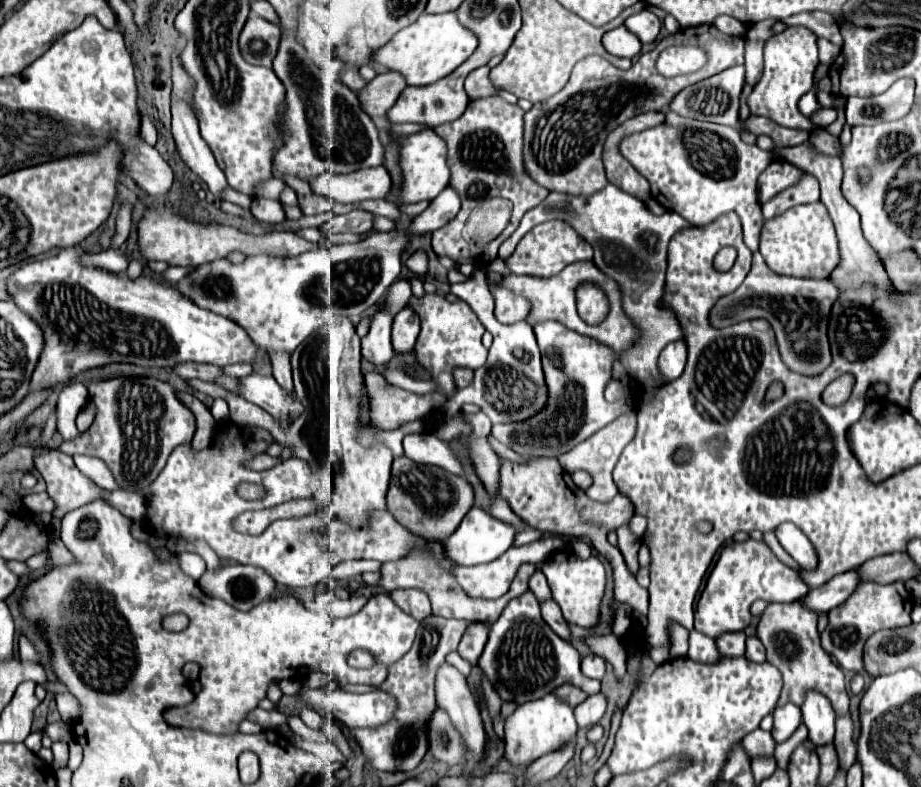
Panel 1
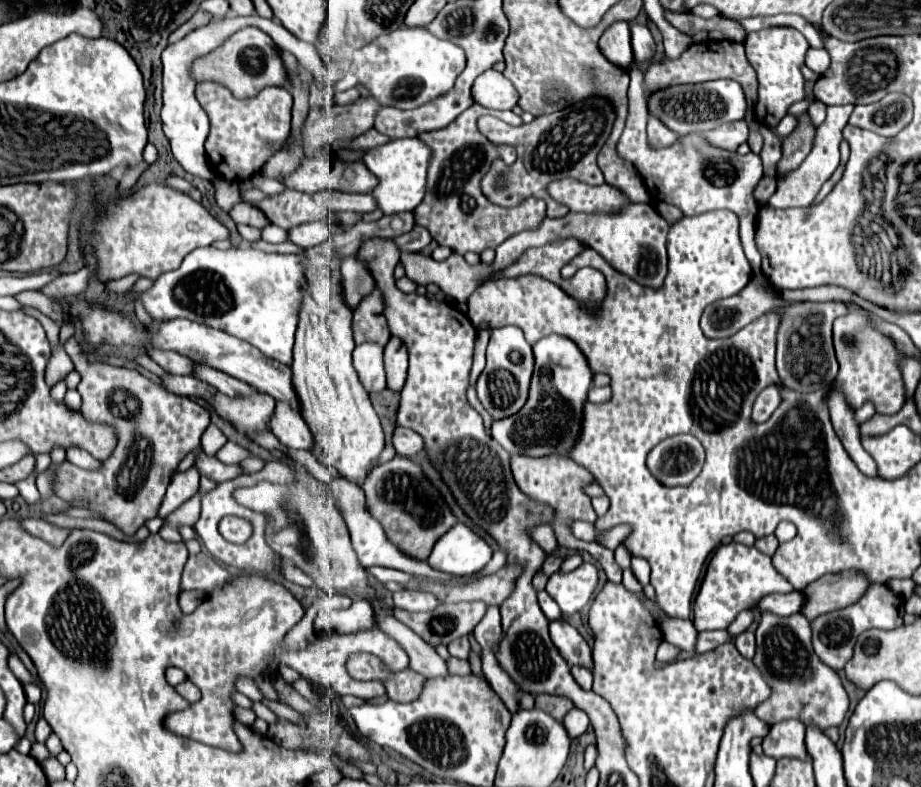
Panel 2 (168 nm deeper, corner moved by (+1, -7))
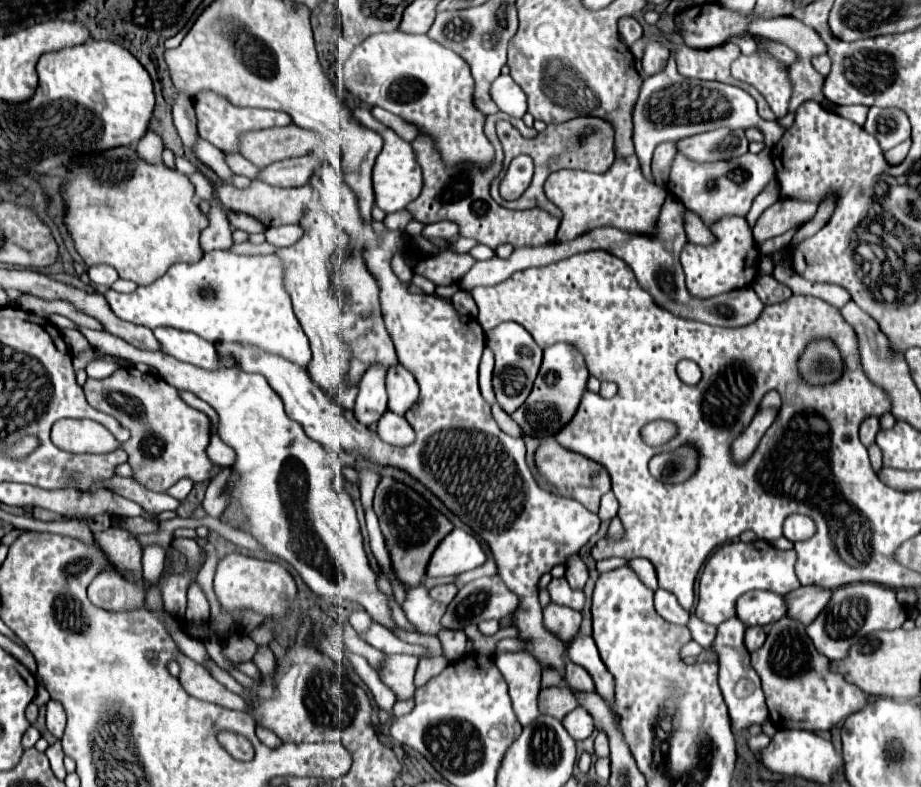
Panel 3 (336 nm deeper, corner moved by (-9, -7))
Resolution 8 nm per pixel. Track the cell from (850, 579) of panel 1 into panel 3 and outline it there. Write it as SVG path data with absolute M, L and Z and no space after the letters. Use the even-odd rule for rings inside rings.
M750 591L738 599L736 609L738 619L742 619L742 623L746 623L748 627L752 625L764 627L776 623L788 613L784 597L774 591Z

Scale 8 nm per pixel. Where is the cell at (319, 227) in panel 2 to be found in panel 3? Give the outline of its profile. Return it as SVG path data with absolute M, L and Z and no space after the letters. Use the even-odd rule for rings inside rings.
M286 225L286 227L270 227L266 229L266 241L276 247L290 247L298 239L302 239L304 229L300 225Z

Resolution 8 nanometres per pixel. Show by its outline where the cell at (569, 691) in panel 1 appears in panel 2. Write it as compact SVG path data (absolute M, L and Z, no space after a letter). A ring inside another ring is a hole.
M538 695L536 697L536 709L552 715L556 721L562 721L564 715L572 709L572 701L566 697L556 697L556 695Z

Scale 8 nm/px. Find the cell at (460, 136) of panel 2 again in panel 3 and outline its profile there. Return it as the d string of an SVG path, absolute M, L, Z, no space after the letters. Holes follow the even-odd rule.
M502 111L486 117L484 133L486 133L488 141L492 143L492 147L496 149L496 155L490 161L490 165L484 167L484 169L480 169L480 171L478 171L476 165L470 165L470 163L446 165L446 161L442 159L440 151L436 149L436 139L432 139L430 135L418 135L412 141L412 145L414 145L418 163L420 163L422 173L424 173L424 189L422 189L420 197L416 201L412 201L410 207L406 207L406 209L410 211L410 215L416 221L420 221L424 225L448 219L448 221L452 221L452 223L458 225L458 235L460 237L470 237L476 243L484 243L484 245L488 245L492 249L496 249L500 243L510 243L512 247L552 243L556 239L556 231L560 227L560 219L558 217L554 217L548 211L538 209L538 207L536 209L528 209L528 211L510 211L510 209L504 209L488 193L488 179L492 179L492 173L496 173L500 169L500 165L502 165L500 161L504 159L500 141L498 141L496 131L494 131L494 123L498 119L506 119L510 123L524 125L522 119L510 117L510 115L502 113Z

